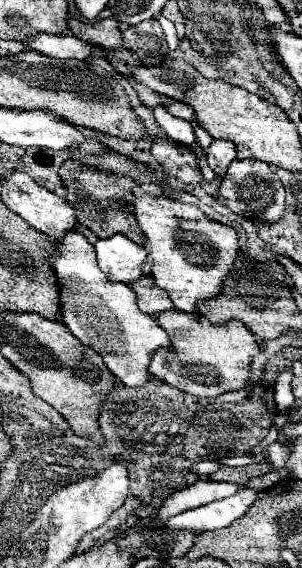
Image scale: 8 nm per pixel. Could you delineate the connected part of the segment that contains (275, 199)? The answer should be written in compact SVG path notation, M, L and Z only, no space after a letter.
M235 160L221 180L219 194L225 198L225 206L233 214L245 216L245 218L255 220L255 222L265 222L265 224L273 224L273 222L279 222L283 218L285 188L283 188L279 176L275 174L275 170L265 162Z

